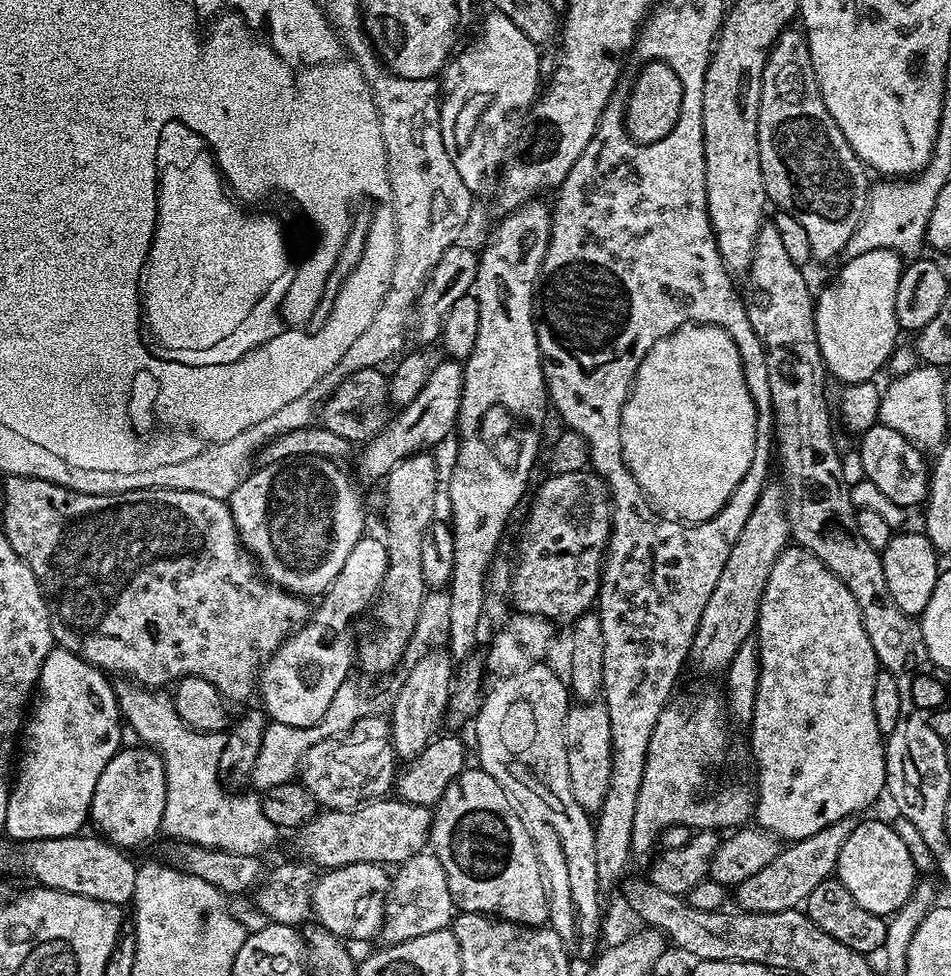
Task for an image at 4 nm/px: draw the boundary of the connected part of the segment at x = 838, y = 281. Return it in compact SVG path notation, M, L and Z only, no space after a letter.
M872 250L843 263L840 273L815 297L814 311L824 367L847 386L878 377L880 367L896 348L896 335L901 335L902 329L894 314L894 294L898 294L902 257L890 250Z

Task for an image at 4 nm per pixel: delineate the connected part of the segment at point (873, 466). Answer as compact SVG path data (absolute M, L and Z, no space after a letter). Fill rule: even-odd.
M877 423L875 427L859 437L858 451L862 460L862 470L866 479L874 482L890 502L900 505L901 508L911 509L911 504L917 506L925 503L928 494L928 479L930 468L924 464L925 453L911 444L898 430L890 430L886 425Z

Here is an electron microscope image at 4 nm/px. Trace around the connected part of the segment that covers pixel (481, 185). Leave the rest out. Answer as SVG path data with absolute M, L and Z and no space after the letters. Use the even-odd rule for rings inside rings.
M495 10L489 13L480 28L480 33L476 36L476 41L466 45L464 49L461 47L449 59L442 72L442 77L444 76L440 100L442 142L446 146L446 154L450 154L450 162L454 162L454 170L458 170L462 182L466 182L466 186L474 194L486 191L491 184L493 187L494 177L503 165L504 157L509 155L513 147L514 137L518 132L516 119L519 118L520 112L527 113L531 109L532 101L536 99L538 89L541 87L541 49L533 40L526 38L526 34L522 34L522 30L514 26L514 22L510 22L506 14Z

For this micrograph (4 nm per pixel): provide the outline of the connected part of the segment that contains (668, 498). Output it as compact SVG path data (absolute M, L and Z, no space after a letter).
M684 324L666 338L654 342L654 346L648 351L646 358L642 358L642 362L638 366L632 389L628 392L626 402L622 406L622 422L620 423L624 465L628 467L630 474L634 474L638 486L648 497L651 507L685 524L701 524L714 518L720 513L722 506L726 506L730 494L734 494L738 482L742 482L746 478L754 462L754 450L758 441L756 406L750 390L747 389L749 379L744 373L738 346L734 342L734 338L730 338L730 334L725 328L719 328L713 324Z

